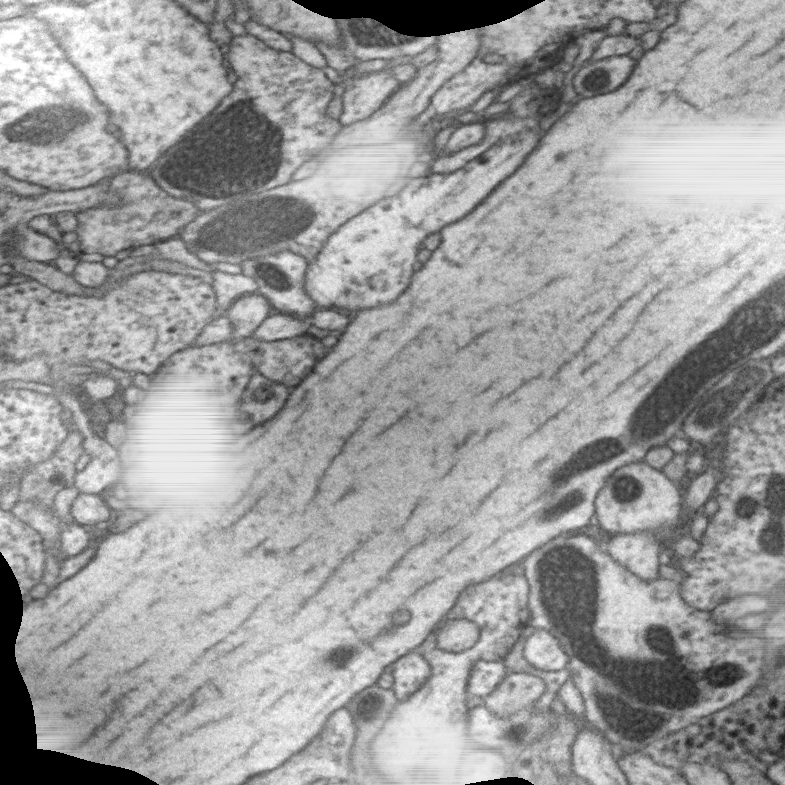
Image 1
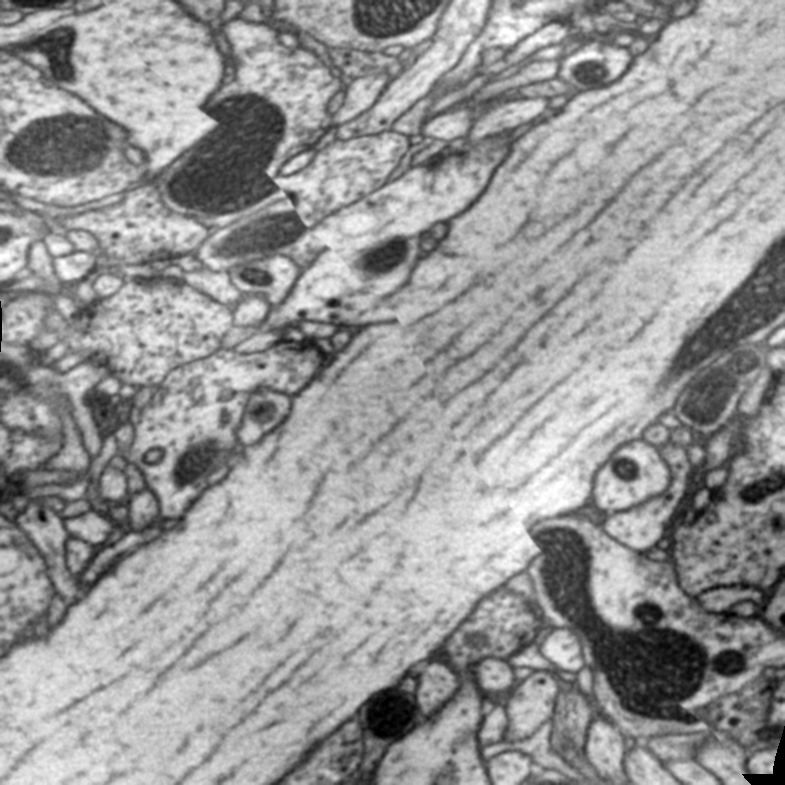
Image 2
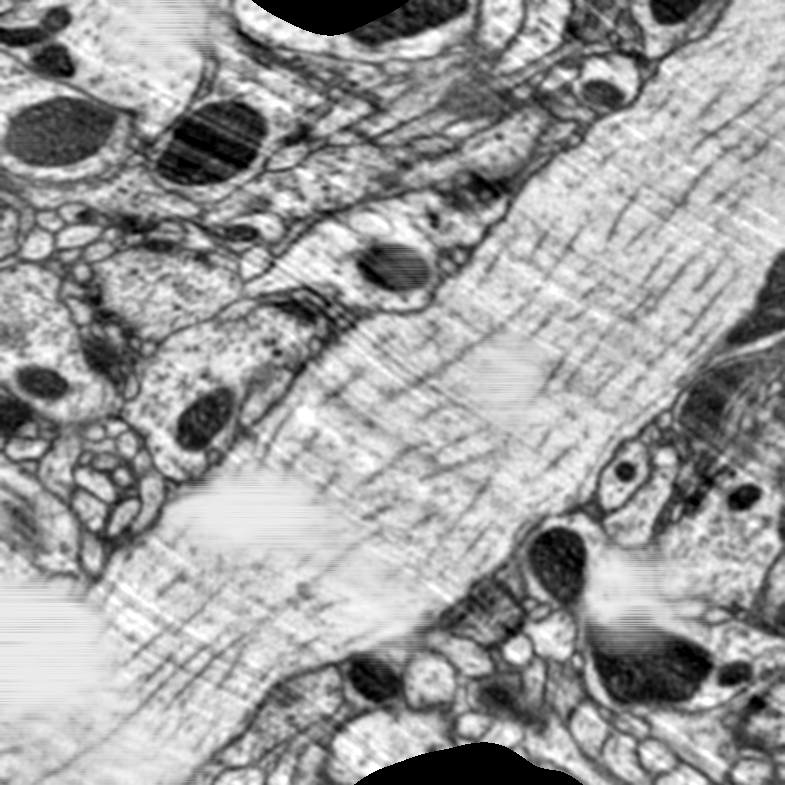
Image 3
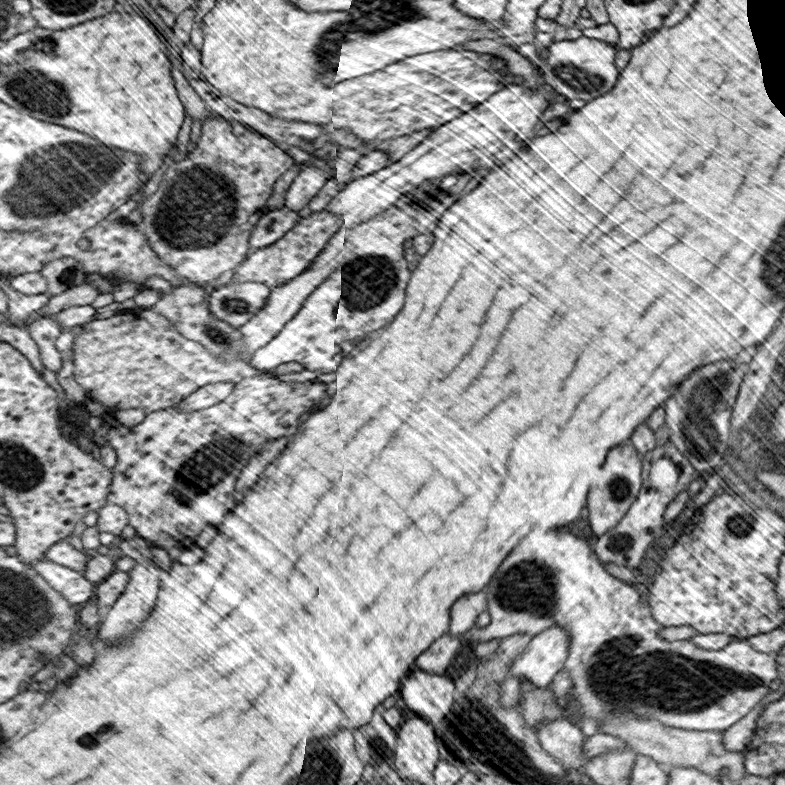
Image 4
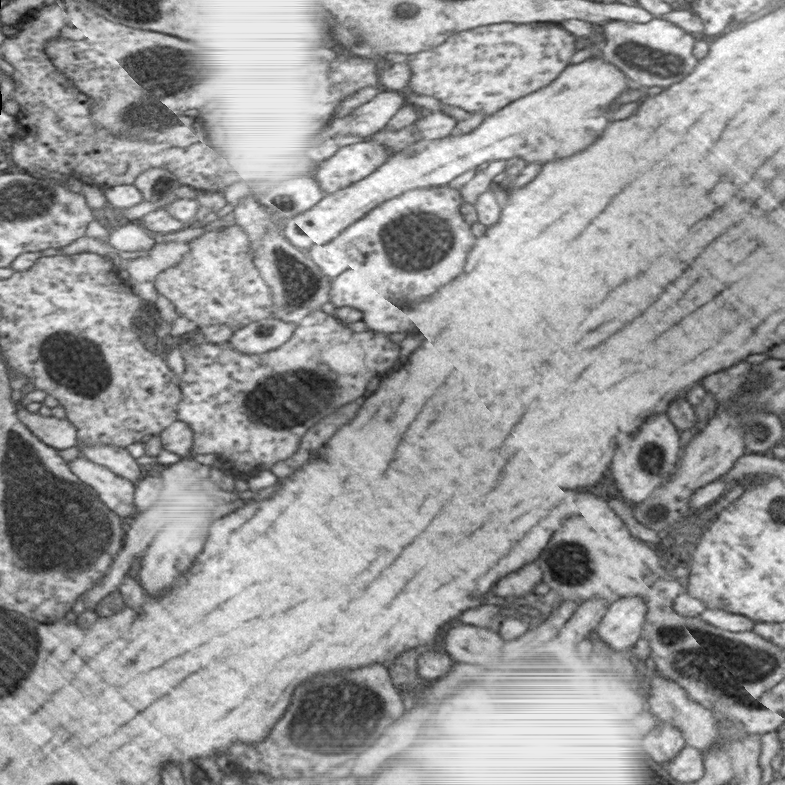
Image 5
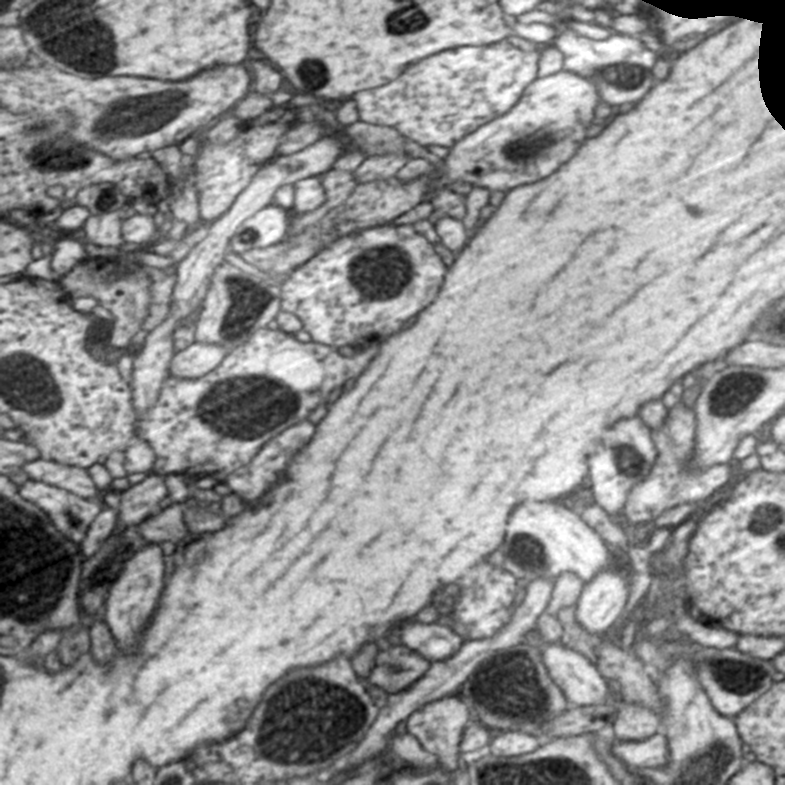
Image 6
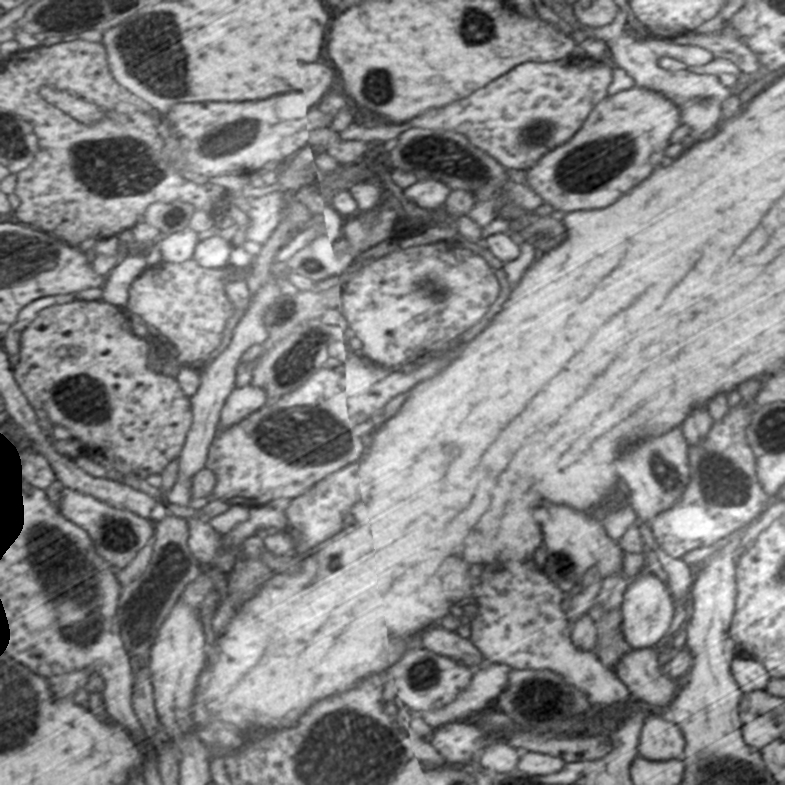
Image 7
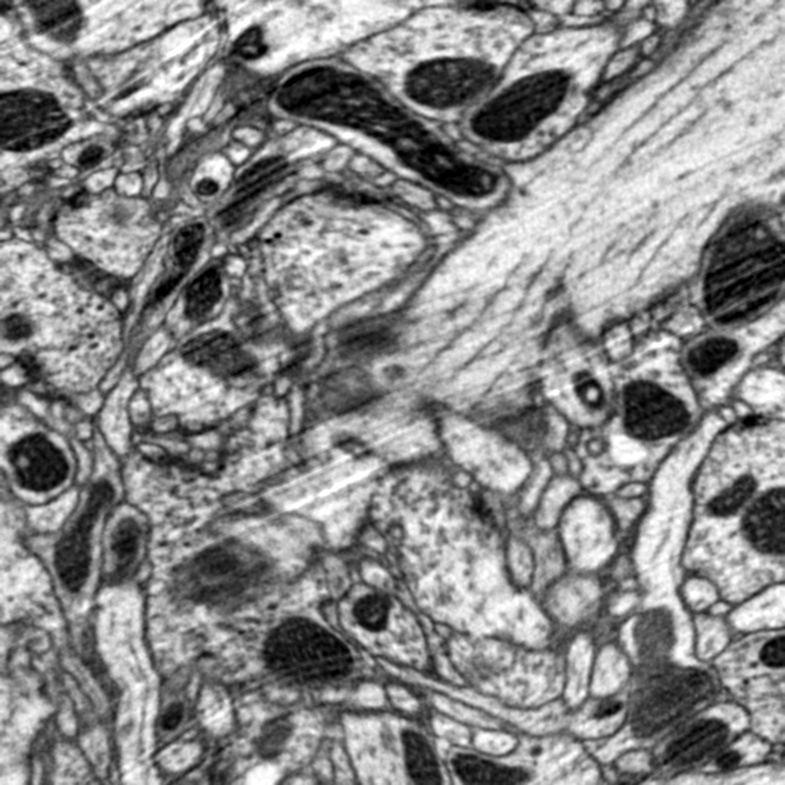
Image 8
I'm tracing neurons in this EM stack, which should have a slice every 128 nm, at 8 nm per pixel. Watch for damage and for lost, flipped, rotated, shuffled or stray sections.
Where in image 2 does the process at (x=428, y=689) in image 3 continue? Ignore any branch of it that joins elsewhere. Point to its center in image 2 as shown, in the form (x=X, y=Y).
(x=438, y=685)

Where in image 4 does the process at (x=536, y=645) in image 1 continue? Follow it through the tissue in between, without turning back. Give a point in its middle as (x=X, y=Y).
(x=545, y=656)

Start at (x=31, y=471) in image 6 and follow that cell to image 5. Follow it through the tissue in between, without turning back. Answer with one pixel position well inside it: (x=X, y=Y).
(x=120, y=460)

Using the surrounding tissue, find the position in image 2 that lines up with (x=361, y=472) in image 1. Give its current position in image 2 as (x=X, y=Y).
(x=367, y=476)

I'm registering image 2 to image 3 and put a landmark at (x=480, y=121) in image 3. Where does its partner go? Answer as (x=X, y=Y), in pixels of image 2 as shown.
(x=460, y=103)

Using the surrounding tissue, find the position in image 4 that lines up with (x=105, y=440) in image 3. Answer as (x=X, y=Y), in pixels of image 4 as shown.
(x=82, y=524)

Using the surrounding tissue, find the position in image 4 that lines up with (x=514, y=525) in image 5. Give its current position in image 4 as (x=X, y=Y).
(x=471, y=538)

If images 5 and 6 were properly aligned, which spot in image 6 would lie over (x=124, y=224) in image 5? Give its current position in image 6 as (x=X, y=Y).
(x=64, y=249)

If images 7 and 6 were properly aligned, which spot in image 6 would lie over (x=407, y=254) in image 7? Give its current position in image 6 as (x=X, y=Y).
(x=352, y=243)

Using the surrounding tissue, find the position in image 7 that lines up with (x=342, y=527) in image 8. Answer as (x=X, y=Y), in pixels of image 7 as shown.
(x=401, y=582)

